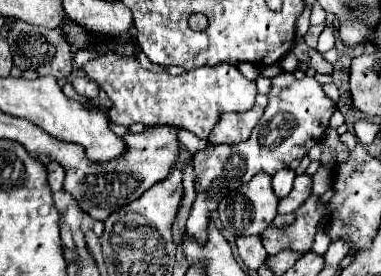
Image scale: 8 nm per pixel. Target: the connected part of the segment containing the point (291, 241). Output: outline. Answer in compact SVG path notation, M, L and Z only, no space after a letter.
M311 194L297 210L295 210L295 222L287 228L275 228L267 226L261 232L263 246L267 254L277 254L281 250L293 250L293 252L309 252L315 240L315 230L319 220L325 216L329 202L323 202L321 196Z

